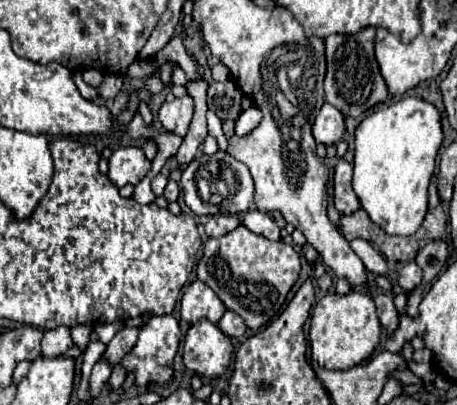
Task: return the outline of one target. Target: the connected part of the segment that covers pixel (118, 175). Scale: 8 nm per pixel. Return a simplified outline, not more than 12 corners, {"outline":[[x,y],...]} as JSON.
{"outline":[[118,147],[108,177],[138,185],[152,163],[140,147]]}

